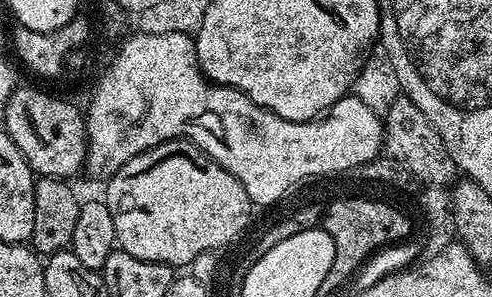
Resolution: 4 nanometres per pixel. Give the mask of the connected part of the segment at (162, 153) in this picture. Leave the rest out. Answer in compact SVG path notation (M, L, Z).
M165 141L124 163L114 177L105 182L104 200L112 211L116 227L116 245L121 252L136 259L164 263L171 267L189 266L201 253L222 251L246 229L252 202L244 187L220 165L210 165L207 156L191 141Z

